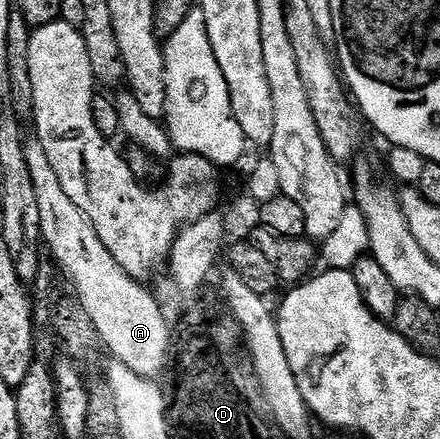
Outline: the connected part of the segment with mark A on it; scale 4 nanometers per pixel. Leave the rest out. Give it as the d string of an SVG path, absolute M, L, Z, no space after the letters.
M28 142L24 155L36 193L42 242L48 252L51 250L56 265L68 279L64 280L81 305L85 305L85 313L89 313L89 321L93 321L97 329L100 344L111 350L110 358L114 362L127 366L133 373L158 376L158 371L169 363L172 328L156 299L156 292L146 291L140 280L131 279L121 265L113 261L113 255L101 245L101 237L97 237L97 229L93 229L89 217L85 217L85 213L69 201L65 189L61 189L61 181L57 181L57 173L53 173L53 165L49 165L49 157L45 157L40 143Z

